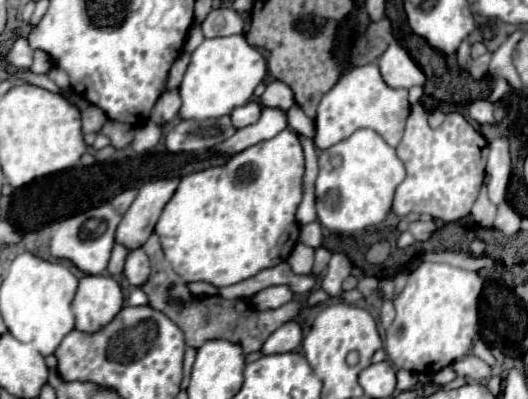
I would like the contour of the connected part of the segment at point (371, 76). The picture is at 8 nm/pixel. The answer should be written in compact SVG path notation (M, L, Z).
M376 63L356 67L350 73L342 75L342 79L324 95L318 115L316 115L316 137L314 143L318 149L328 149L338 141L350 137L356 129L372 129L376 131L390 147L396 147L402 139L404 125L410 113L408 91L406 89L390 89L380 75Z

